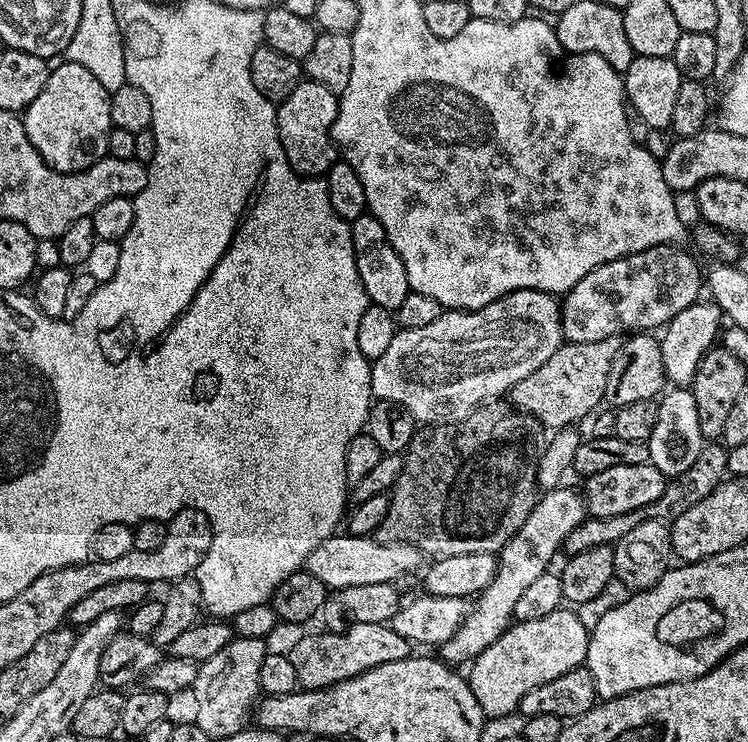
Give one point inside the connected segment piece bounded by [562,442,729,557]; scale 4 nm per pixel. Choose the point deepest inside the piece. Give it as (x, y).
(680, 492)

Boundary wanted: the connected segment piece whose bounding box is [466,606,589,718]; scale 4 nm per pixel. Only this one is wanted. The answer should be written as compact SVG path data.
M564 606L554 614L546 614L546 618L509 626L471 661L467 669L469 672L466 672L470 690L474 690L474 698L478 698L478 706L482 706L485 717L515 713L522 697L530 694L534 686L542 686L561 674L581 667L588 658L588 634L577 613Z

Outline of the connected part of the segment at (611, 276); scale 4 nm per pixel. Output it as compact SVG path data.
M659 244L590 270L590 274L586 274L586 278L582 278L578 286L563 293L564 338L569 344L602 342L611 336L623 337L628 333L637 334L645 330L656 330L654 328L660 330L668 325L676 314L699 301L701 296L700 268L692 261L691 254L683 252L676 244Z

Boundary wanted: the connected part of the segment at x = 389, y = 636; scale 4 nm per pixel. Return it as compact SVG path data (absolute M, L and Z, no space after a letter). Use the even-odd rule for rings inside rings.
M351 624L344 632L319 630L313 636L304 636L292 649L287 649L290 662L294 662L294 671L298 674L300 688L315 690L329 688L343 680L354 678L374 666L386 662L398 662L413 655L413 645L402 634L398 634L391 624Z

